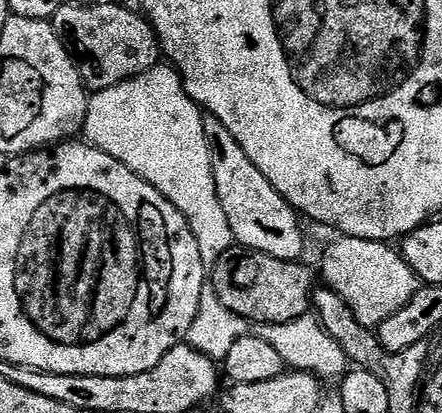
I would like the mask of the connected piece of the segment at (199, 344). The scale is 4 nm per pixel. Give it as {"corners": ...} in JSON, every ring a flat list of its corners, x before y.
{"corners":[[206,286,199,302,199,314,195,314,195,322,191,322,191,330,187,330,185,340,201,354,207,354,212,360,224,362,231,346,239,342,239,338,250,335,263,338,263,342,271,342,275,350,285,359,290,369,299,372,312,372,322,381,336,381,342,375,343,355,339,342,329,336,316,315,300,316,291,322,282,324,253,324,247,318,235,314,235,310,227,310,223,302,219,302,219,294,212,286]]}

